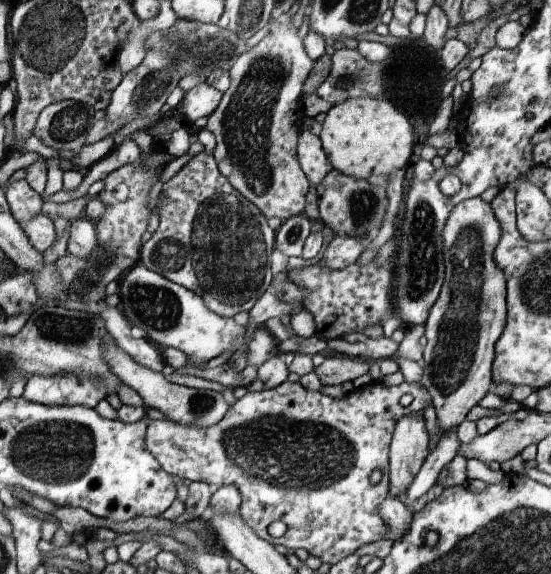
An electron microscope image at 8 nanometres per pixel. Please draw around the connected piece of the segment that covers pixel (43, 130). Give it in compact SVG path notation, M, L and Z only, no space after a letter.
M68 99L48 106L35 126L36 138L56 150L79 151L95 122L95 110Z

